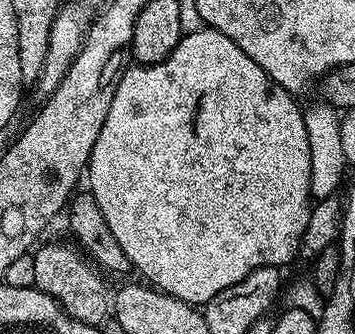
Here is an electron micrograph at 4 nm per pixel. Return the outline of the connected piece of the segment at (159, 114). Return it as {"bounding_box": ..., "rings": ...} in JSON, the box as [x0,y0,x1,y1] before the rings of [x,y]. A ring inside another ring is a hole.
{"bounding_box":[86,29,312,305],"rings":[[[201,29],[181,35],[178,45],[170,53],[170,57],[166,57],[160,63],[129,66],[124,74],[120,76],[114,89],[114,101],[110,101],[110,113],[106,113],[106,121],[102,125],[102,133],[98,133],[98,141],[94,141],[94,149],[88,158],[86,187],[87,190],[91,191],[94,201],[98,201],[98,209],[102,209],[102,217],[106,217],[106,225],[110,225],[110,233],[114,233],[114,238],[118,240],[118,245],[122,245],[129,264],[133,268],[137,267],[145,275],[141,276],[156,290],[165,291],[166,294],[178,297],[182,301],[193,305],[203,305],[209,303],[218,293],[222,293],[222,289],[226,289],[230,285],[238,285],[238,281],[242,281],[242,277],[254,273],[254,269],[262,269],[263,267],[283,268],[285,266],[284,263],[290,262],[292,258],[295,260],[299,256],[302,233],[306,233],[306,225],[308,224],[308,212],[312,194],[310,193],[310,141],[306,141],[304,111],[296,102],[298,102],[297,96],[291,95],[286,89],[282,89],[282,85],[275,83],[253,59],[246,57],[246,53],[242,53],[242,49],[238,49],[238,45],[234,41],[230,41],[230,37],[226,37],[222,33],[211,29]]]}

